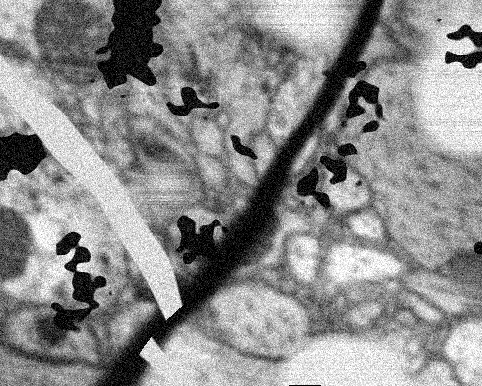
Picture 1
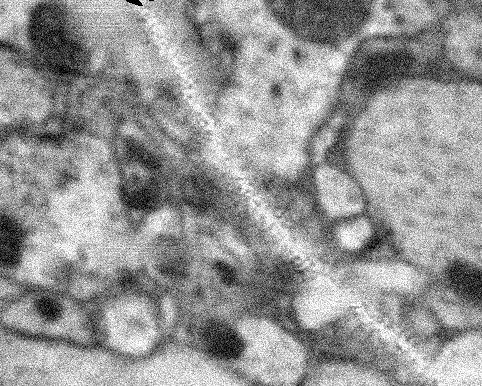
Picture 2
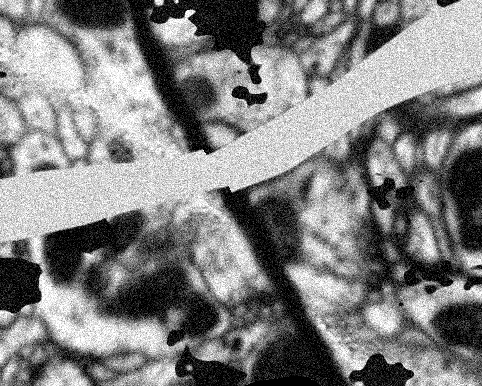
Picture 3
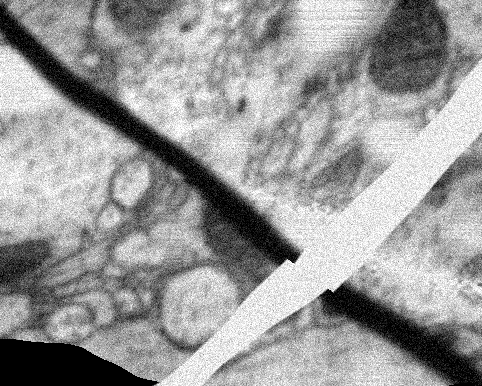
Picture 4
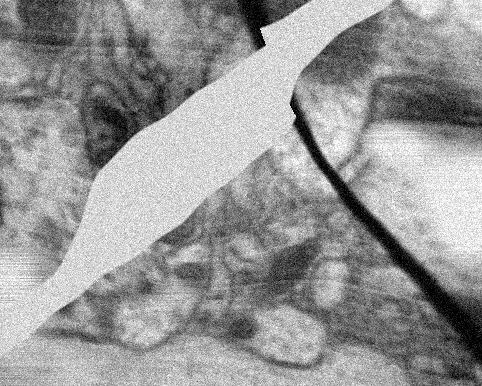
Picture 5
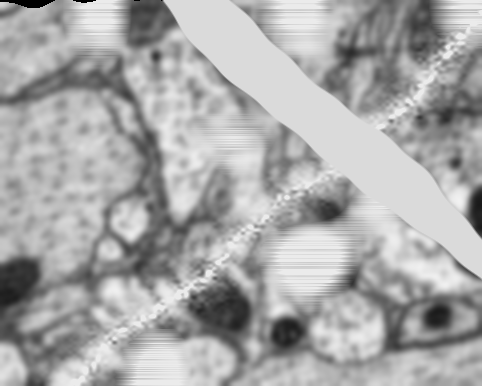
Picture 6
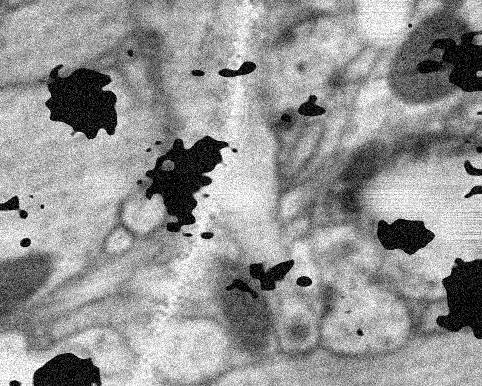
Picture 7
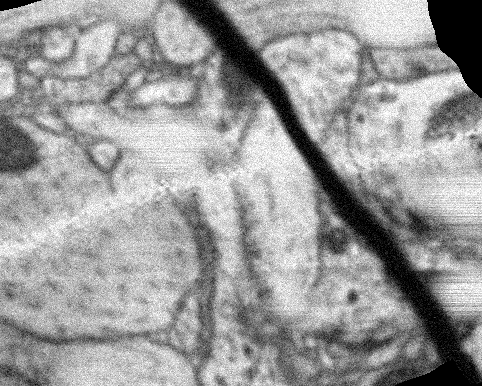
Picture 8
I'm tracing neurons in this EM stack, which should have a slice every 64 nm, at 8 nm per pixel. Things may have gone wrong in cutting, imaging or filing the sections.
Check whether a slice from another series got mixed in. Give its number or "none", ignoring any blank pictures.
3

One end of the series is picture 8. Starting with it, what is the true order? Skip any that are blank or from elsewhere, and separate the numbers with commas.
8, 7, 4, 6, 1, 5, 2

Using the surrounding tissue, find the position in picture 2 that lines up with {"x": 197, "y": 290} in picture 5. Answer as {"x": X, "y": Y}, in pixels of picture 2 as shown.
{"x": 176, "y": 279}

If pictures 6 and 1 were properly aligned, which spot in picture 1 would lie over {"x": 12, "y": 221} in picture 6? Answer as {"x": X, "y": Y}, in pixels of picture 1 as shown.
{"x": 472, "y": 211}

